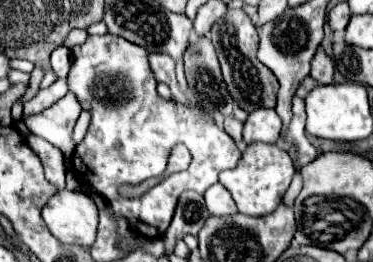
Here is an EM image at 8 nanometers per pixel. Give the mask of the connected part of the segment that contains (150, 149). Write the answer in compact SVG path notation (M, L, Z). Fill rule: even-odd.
M105 34L89 36L85 44L71 48L71 56L69 90L93 116L83 142L77 144L71 158L75 172L83 182L91 184L101 196L105 196L117 214L127 220L135 218L147 226L159 228L153 232L141 230L139 234L147 238L163 236L171 222L171 212L175 212L179 194L183 190L197 190L199 194L205 194L209 186L219 182L217 176L221 170L237 166L241 150L233 138L209 120L199 106L189 108L173 100L163 100L157 94L157 82L149 68L145 48L131 44L125 38ZM177 144L185 144L193 156L185 172L171 174L139 198L119 196L117 188L125 182L141 184L147 178L161 176L167 168L169 154Z

